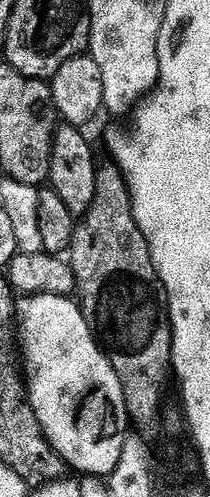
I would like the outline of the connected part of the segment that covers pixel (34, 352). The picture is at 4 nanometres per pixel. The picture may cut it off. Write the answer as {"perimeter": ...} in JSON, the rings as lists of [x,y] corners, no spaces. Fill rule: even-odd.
{"perimeter":[[[50,293],[25,295],[16,309],[16,323],[18,344],[22,349],[22,371],[28,385],[28,400],[53,450],[64,459],[73,473],[88,478],[111,476],[114,466],[118,466],[118,458],[122,458],[124,439],[130,435],[130,417],[122,382],[96,343],[79,303],[75,299]]]}

